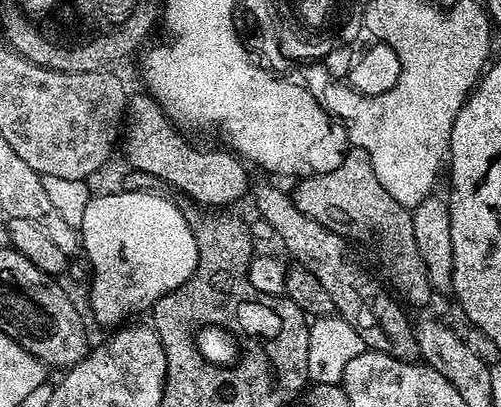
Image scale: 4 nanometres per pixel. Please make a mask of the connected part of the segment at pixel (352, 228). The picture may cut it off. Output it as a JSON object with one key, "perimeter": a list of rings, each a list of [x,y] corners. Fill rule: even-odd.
{"perimeter":[[[351,147],[336,170],[328,170],[328,174],[303,176],[295,184],[298,185],[292,188],[292,199],[301,212],[318,216],[322,223],[330,224],[338,231],[350,232],[351,235],[364,234],[378,241],[382,259],[388,259],[392,275],[398,281],[393,291],[407,305],[415,304],[422,308],[430,299],[435,299],[436,293],[428,278],[428,266],[424,266],[416,247],[416,237],[412,234],[411,209],[400,206],[400,202],[396,202],[396,198],[380,186],[380,178],[376,178],[376,170],[372,170],[372,162],[363,148]]]}

